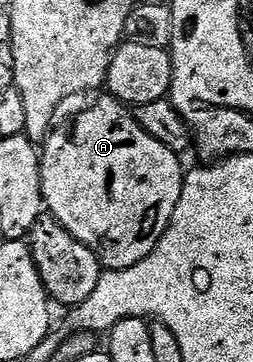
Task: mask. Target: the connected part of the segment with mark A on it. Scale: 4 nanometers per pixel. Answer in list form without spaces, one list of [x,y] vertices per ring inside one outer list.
[[[108,94],[102,96],[102,100],[97,100],[90,108],[83,109],[66,128],[54,127],[49,135],[45,137],[43,147],[40,149],[41,189],[43,190],[48,215],[55,217],[75,239],[83,242],[83,246],[91,249],[101,259],[102,269],[120,270],[143,262],[143,258],[147,258],[147,254],[151,254],[151,250],[155,250],[159,238],[163,238],[163,234],[171,222],[171,214],[175,214],[175,206],[179,206],[179,194],[181,193],[183,179],[182,157],[167,146],[163,146],[163,142],[151,138],[151,134],[147,134],[147,130],[143,130],[143,126],[139,126],[136,115],[121,101],[114,100]]]

